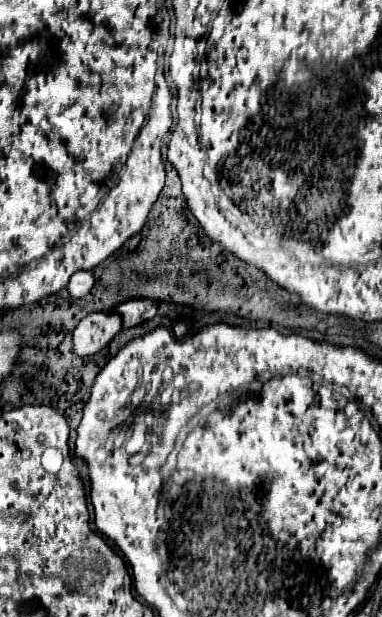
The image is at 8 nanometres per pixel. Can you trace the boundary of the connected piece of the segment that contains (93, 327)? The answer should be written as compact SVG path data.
M97 311L79 321L73 331L73 351L81 357L105 349L123 329L123 319L115 311Z

